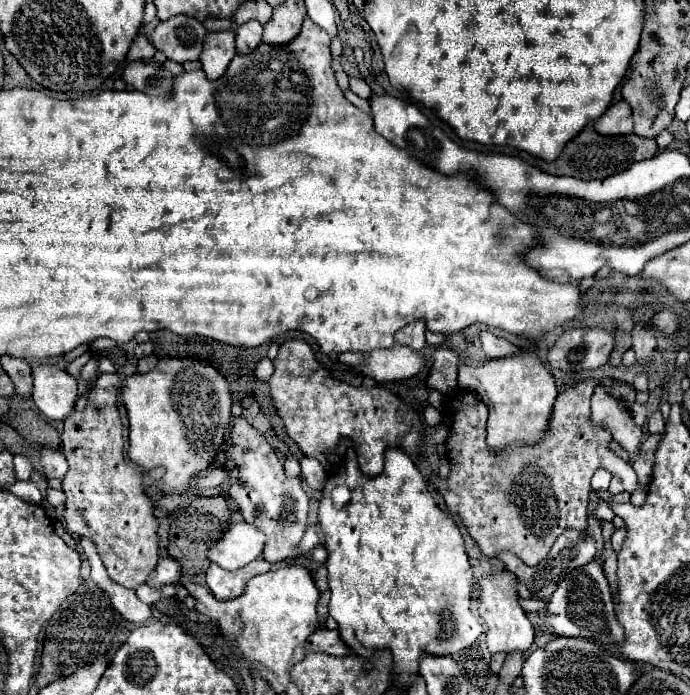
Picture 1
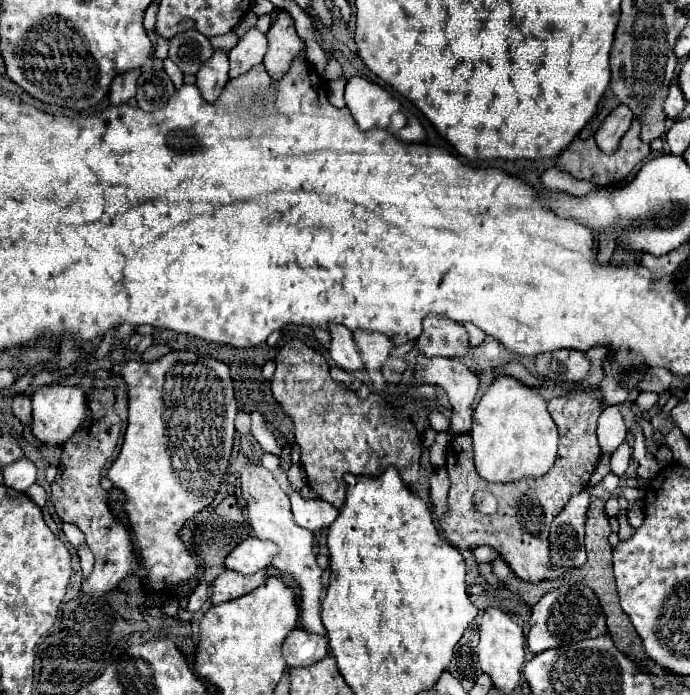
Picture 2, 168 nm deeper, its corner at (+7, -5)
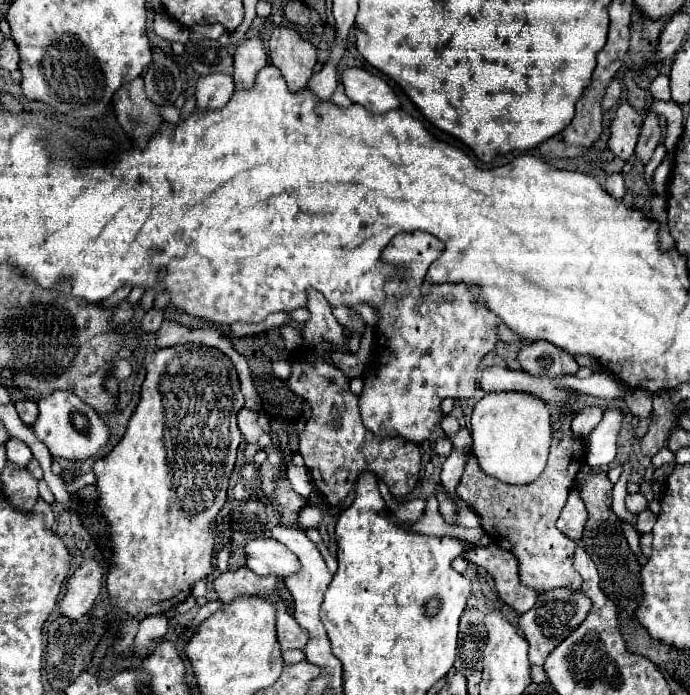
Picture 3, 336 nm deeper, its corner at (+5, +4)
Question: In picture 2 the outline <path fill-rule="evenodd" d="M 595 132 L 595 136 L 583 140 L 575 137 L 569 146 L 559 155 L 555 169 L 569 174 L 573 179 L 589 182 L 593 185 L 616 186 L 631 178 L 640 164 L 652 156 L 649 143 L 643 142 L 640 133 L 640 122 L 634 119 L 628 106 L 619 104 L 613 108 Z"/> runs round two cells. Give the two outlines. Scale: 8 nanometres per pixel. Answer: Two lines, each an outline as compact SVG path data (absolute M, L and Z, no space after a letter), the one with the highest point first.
M619 104L613 108L595 132L594 140L602 152L611 154L619 145L621 137L627 133L633 123L634 114L628 106Z
M633 119L631 127L621 137L618 147L611 154L602 152L594 137L587 138L587 140L575 137L564 152L559 155L559 160L557 160L554 168L569 174L573 179L589 182L598 187L620 185L624 180L631 178L640 164L651 158L653 154L649 143L643 142L639 137L639 133L640 122Z

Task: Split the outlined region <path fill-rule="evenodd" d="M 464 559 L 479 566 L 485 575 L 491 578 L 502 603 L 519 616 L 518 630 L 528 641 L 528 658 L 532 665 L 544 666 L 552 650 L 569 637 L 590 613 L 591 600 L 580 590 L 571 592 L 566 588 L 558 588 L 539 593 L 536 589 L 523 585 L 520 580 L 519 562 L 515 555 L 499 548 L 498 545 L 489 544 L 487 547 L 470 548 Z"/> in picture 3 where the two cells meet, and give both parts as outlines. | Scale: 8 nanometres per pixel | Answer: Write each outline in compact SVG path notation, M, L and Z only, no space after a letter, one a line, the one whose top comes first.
M489 544L468 549L464 559L479 566L491 578L502 603L517 615L534 607L539 592L521 583L519 562L513 553Z
M566 588L540 592L535 600L534 607L525 611L522 615L518 615L518 630L528 641L529 662L532 665L544 666L544 662L547 660L547 656L552 653L552 650L555 650L566 637L569 637L590 613L591 600L580 590L571 592Z

